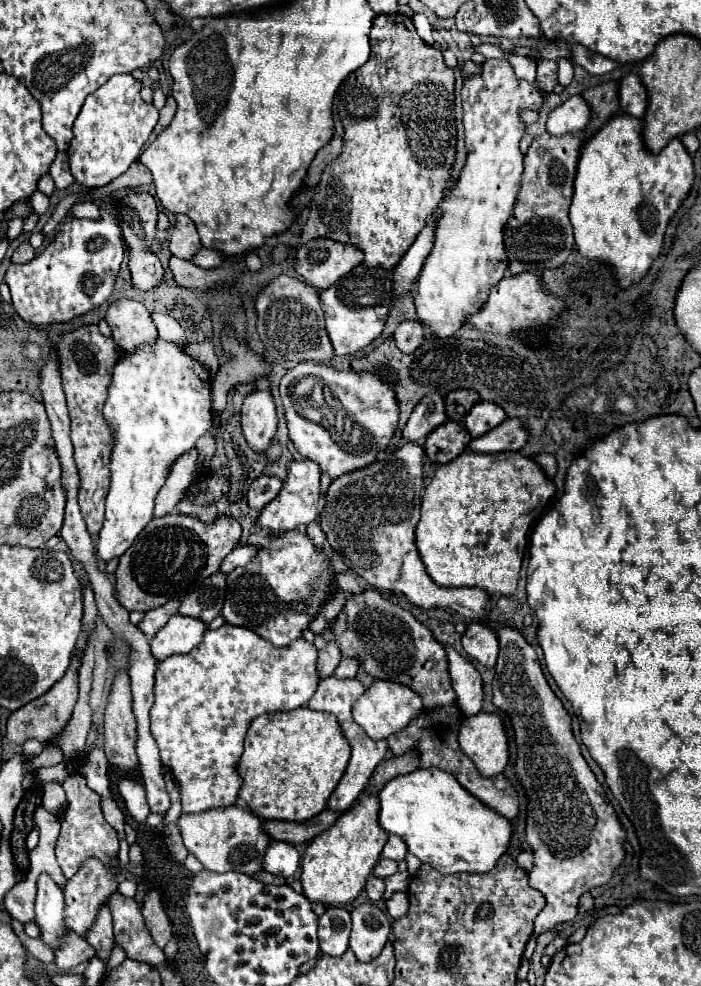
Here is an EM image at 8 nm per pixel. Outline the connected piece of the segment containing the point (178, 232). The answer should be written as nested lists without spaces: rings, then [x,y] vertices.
[[[178,215],[176,227],[174,227],[172,237],[170,237],[172,255],[186,259],[186,261],[192,261],[200,249],[202,249],[202,245],[200,245],[200,237],[196,233],[194,223],[186,215]]]

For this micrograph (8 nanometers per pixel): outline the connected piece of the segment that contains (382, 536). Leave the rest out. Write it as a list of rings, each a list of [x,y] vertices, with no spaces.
[[[404,443],[388,459],[374,461],[356,473],[346,473],[330,483],[324,495],[324,511],[320,515],[322,531],[332,549],[336,549],[344,563],[360,575],[374,589],[388,589],[404,593],[414,605],[422,609],[450,609],[470,619],[486,615],[488,595],[474,587],[438,587],[428,577],[414,545],[414,529],[420,519],[420,493],[424,447],[418,443]]]

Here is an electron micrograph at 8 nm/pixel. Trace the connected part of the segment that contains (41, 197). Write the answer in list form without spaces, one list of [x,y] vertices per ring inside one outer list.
[[[34,191],[34,195],[30,197],[30,205],[32,205],[32,209],[34,209],[38,215],[42,215],[42,213],[46,213],[46,209],[48,209],[48,197],[46,197],[44,193],[40,193],[40,191]]]

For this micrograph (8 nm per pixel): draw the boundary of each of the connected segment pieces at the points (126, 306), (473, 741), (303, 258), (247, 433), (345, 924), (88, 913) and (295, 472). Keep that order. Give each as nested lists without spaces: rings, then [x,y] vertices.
[[[132,299],[114,301],[108,307],[106,323],[112,329],[112,339],[118,347],[130,351],[140,343],[152,343],[158,333],[150,319],[150,311]]]
[[[476,713],[466,717],[458,731],[458,743],[482,777],[492,777],[508,765],[508,739],[496,715]]]
[[[318,237],[296,249],[294,269],[308,285],[316,289],[328,289],[362,261],[364,253],[354,245]]]
[[[270,389],[254,391],[242,405],[242,433],[254,453],[264,455],[276,435],[276,409]]]
[[[328,907],[318,919],[320,951],[332,957],[340,957],[348,949],[350,937],[350,911],[344,907]]]
[[[86,861],[80,871],[68,879],[64,889],[66,899],[66,923],[72,931],[86,939],[88,929],[98,917],[98,909],[110,893],[118,889],[114,873],[108,871],[100,861]]]
[[[294,461],[288,467],[288,479],[282,485],[278,497],[262,509],[256,525],[260,529],[270,529],[274,537],[280,537],[284,531],[296,531],[298,525],[308,525],[318,519],[320,503],[320,467],[314,461]]]

